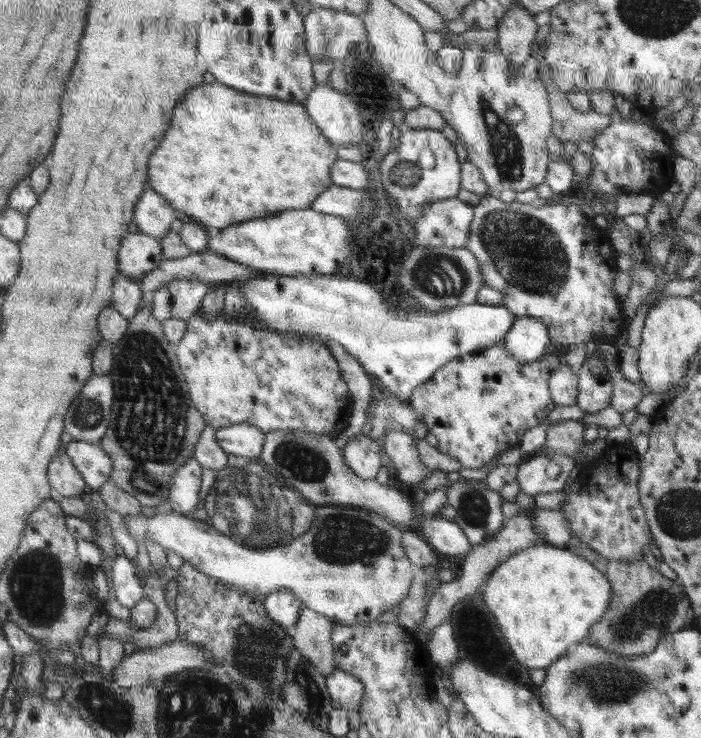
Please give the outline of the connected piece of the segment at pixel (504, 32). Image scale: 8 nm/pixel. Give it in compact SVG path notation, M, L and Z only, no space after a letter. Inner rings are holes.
M514 4L514 8L506 12L506 20L503 20L497 30L496 45L507 60L510 60L514 72L518 72L518 68L530 59L532 42L538 32L536 22L530 18L530 13L526 9Z

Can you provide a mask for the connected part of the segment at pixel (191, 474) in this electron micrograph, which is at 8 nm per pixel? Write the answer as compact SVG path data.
M193 458L174 472L169 491L169 503L174 512L186 515L194 510L194 506L200 502L198 500L200 480L202 480L202 466Z

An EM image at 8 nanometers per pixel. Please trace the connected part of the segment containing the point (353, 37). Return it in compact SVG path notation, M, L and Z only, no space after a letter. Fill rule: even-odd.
M314 7L306 15L305 30L308 37L306 48L316 61L318 57L324 57L339 62L368 36L362 16L322 7Z

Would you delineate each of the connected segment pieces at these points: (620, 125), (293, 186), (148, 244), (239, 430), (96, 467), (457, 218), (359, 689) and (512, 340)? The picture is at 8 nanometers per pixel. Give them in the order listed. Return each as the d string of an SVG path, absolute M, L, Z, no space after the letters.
M623 119L610 123L602 133L594 137L594 149L591 160L591 172L579 184L586 183L588 191L604 196L615 196L618 188L624 193L631 190L646 190L646 192L660 192L666 190L670 182L674 182L676 153L672 150L670 142L662 132L658 132L650 121L635 122L632 119Z
M216 81L213 84L202 84L202 88L200 86L194 88L194 92L190 92L190 96L186 96L186 100L182 100L182 104L178 104L178 116L174 116L174 128L170 128L170 136L166 136L166 144L162 144L162 148L158 148L158 152L154 152L154 164L150 164L150 172L154 172L154 176L150 176L150 188L162 193L162 196L166 197L174 209L181 210L194 218L196 222L203 223L215 232L248 220L272 217L282 211L310 207L310 204L322 192L333 186L330 173L337 160L338 154L334 152L332 142L328 140L326 135L322 135L321 128L314 123L314 120L310 119L310 114L306 111L306 106L303 103L288 102L270 96L253 95Z
M132 231L122 240L118 252L118 269L122 275L139 280L146 272L154 271L162 261L162 246L157 237Z
M240 423L217 430L215 440L227 454L257 460L264 450L265 434L250 423Z
M71 441L66 446L66 454L85 477L90 493L94 493L110 479L113 472L113 460L109 453L102 449L100 443Z
M457 196L428 203L421 208L414 228L414 246L460 248L468 242L473 207Z
M338 668L325 677L325 680L330 698L332 698L333 709L340 708L347 713L358 712L365 694L362 680Z
M530 316L516 317L513 328L506 332L502 342L506 343L506 348L510 354L521 362L532 362L538 360L548 344L547 325Z

